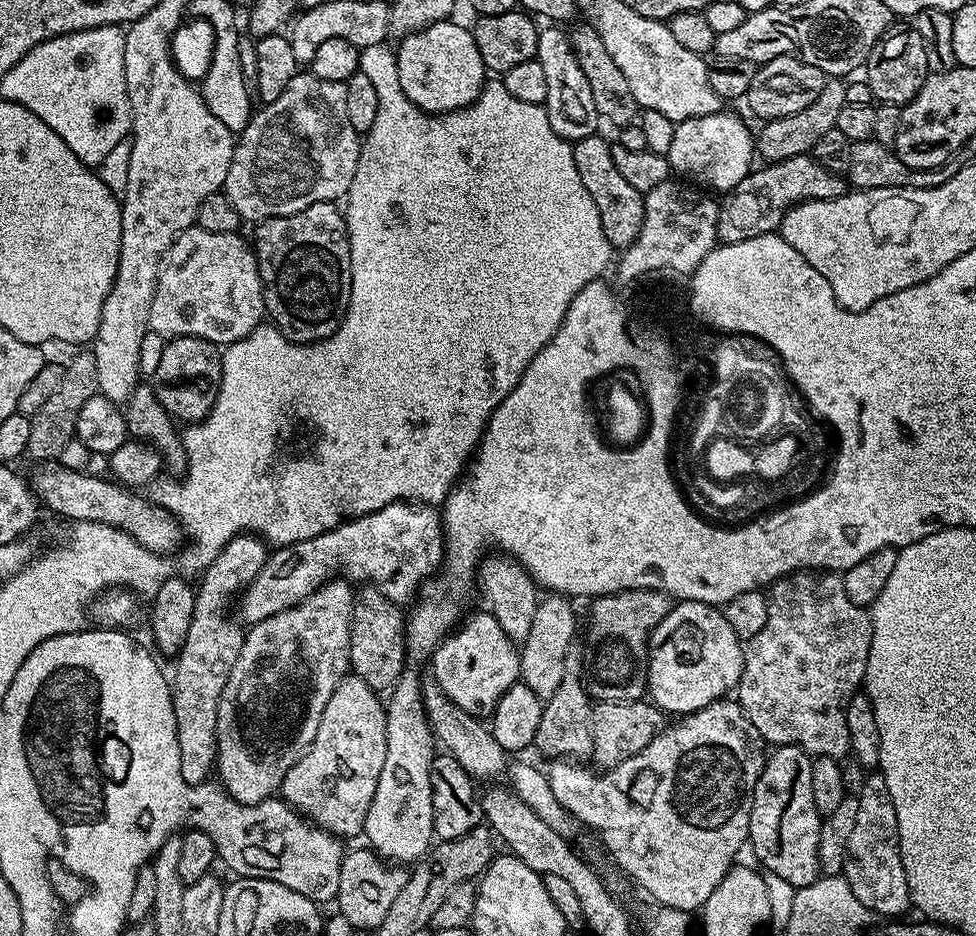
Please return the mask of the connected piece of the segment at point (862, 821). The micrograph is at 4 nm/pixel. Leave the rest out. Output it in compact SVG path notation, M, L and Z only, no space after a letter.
M868 774L865 789L858 797L858 818L850 834L847 852L844 855L842 869L844 881L854 892L854 898L869 913L881 912L888 918L896 918L909 903L906 872L900 857L900 845L896 839L896 815L894 802L886 790L884 777Z

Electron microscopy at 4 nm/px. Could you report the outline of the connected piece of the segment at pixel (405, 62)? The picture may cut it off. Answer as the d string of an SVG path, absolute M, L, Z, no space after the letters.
M455 19L439 20L426 26L420 32L412 32L399 41L400 48L395 49L398 82L404 91L405 101L409 105L421 108L424 114L455 112L457 108L465 108L473 104L480 96L480 89L486 83L486 69L482 62L482 54L478 54L478 46L474 42L471 31L467 27L455 24Z

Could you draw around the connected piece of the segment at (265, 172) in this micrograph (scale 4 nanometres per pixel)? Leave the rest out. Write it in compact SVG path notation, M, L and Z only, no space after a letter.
M308 70L301 71L292 79L290 86L274 98L274 102L253 111L251 120L235 141L222 191L244 222L298 214L298 210L306 210L306 206L314 206L314 202L339 201L339 196L341 199L348 195L348 187L358 166L361 143L361 133L350 126L350 117L346 114L344 85L326 82Z

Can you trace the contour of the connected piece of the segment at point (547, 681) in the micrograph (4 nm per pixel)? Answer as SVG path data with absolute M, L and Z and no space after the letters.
M548 594L537 603L534 610L534 622L530 634L522 641L520 653L520 680L541 702L548 700L562 682L566 674L566 662L570 659L568 652L572 648L572 639L576 636L576 612L572 609L573 601L563 594Z

